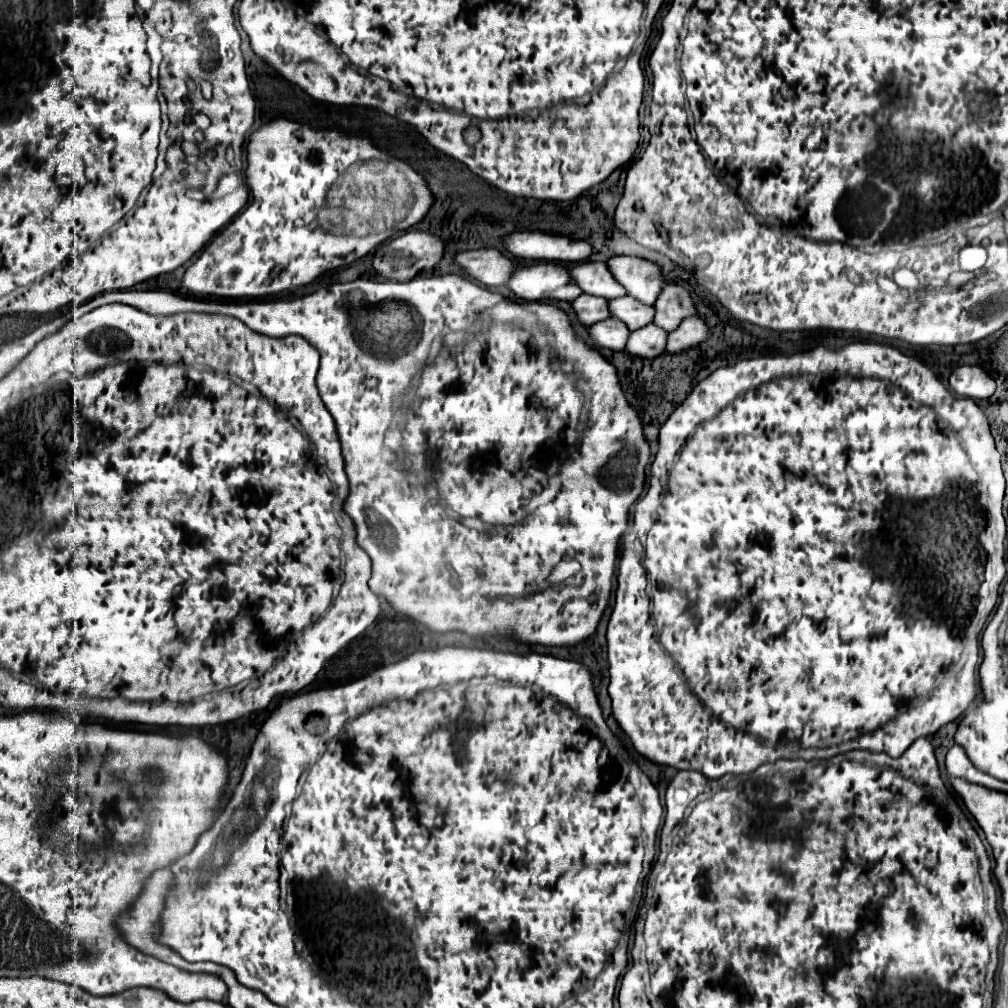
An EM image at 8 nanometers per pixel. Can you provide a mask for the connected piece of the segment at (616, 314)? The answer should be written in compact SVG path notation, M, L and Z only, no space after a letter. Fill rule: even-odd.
M631 296L609 300L609 310L613 318L623 320L629 330L637 330L653 322L653 306L641 304L639 300L633 300Z

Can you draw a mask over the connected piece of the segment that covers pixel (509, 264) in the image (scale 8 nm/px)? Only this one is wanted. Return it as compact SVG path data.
M479 248L479 250L467 250L459 252L455 256L455 262L461 266L461 270L479 280L481 284L493 288L505 284L509 276L513 276L513 268L519 268L517 260L511 260L503 252L495 248Z

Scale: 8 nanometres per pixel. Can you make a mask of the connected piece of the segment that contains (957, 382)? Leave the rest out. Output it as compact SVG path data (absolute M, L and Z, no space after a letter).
M959 366L949 376L949 386L965 398L983 400L995 392L995 380L981 366Z

